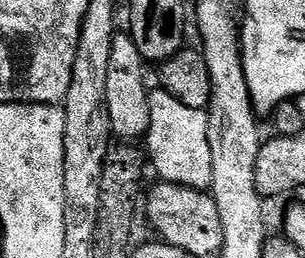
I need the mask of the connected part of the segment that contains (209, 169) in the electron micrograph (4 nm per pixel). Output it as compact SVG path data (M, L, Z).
M160 87L149 94L151 125L145 138L147 157L160 180L181 187L210 190L214 181L214 157L207 129L209 117L206 110L191 109Z

